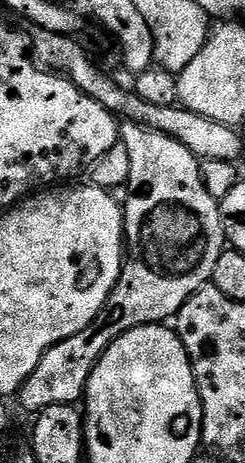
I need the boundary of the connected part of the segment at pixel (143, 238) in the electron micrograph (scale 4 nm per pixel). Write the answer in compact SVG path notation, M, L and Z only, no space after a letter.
M124 123L121 128L121 141L129 154L129 176L126 182L128 202L122 207L123 231L125 233L125 255L123 269L114 290L109 294L105 306L73 338L65 338L57 342L37 362L37 370L29 374L27 381L19 387L17 401L30 414L38 414L49 406L62 404L78 405L84 399L87 383L95 363L105 354L105 350L121 334L146 324L162 324L170 321L185 306L185 302L198 288L210 281L213 266L217 266L217 258L225 250L225 237L221 226L219 201L205 190L201 182L200 159L194 156L181 142L169 138L143 124Z

